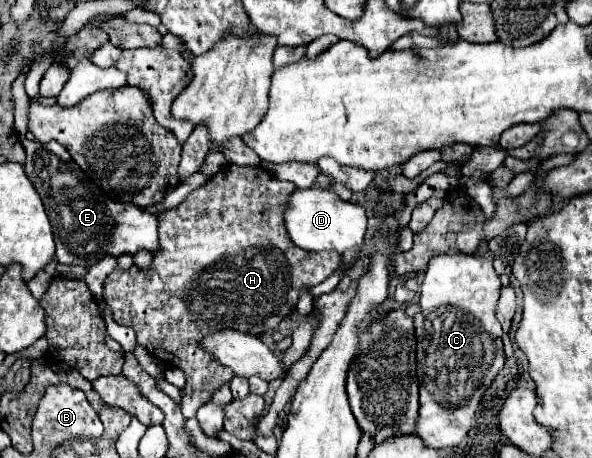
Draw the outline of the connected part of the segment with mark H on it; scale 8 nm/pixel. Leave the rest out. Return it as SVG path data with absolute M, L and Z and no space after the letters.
M228 164L228 168L214 174L204 186L192 190L176 208L158 214L162 250L160 256L154 256L148 272L140 272L136 266L126 272L114 270L104 282L104 298L114 320L132 328L138 344L142 344L154 358L166 366L176 366L186 374L186 386L182 388L184 418L194 418L196 410L212 398L214 390L234 376L230 368L198 348L198 340L204 332L234 328L260 336L266 330L274 330L280 320L296 308L304 286L308 288L324 282L342 264L342 260L312 258L292 244L286 232L284 212L294 190L296 186L292 182L282 182L260 166L244 168Z

